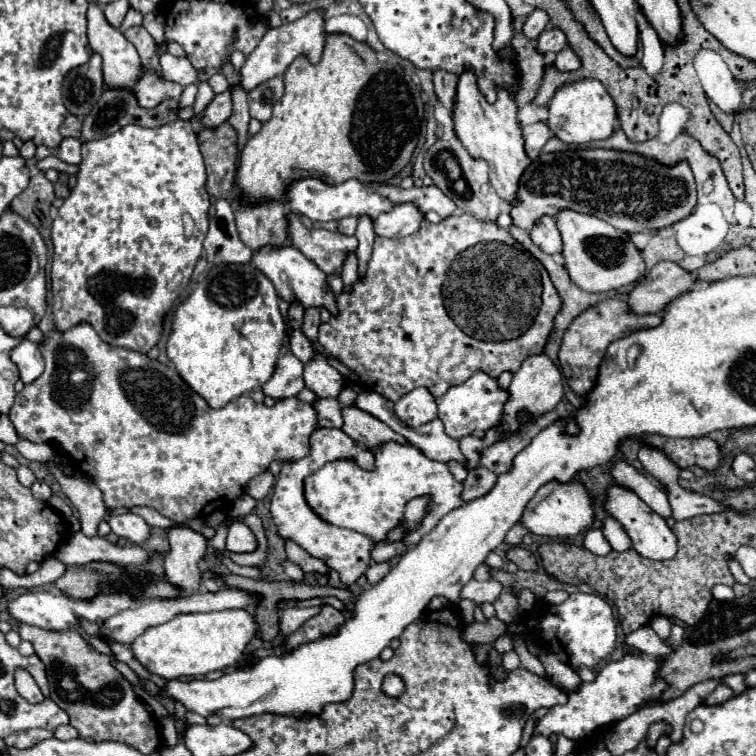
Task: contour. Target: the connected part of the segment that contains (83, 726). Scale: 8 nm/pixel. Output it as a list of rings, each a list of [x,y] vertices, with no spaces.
[[[20,625],[18,633],[24,641],[30,641],[34,645],[36,655],[46,665],[50,697],[68,713],[70,725],[80,733],[80,737],[98,743],[108,739],[128,743],[144,755],[150,755],[162,745],[158,721],[144,709],[130,681],[112,667],[114,653],[98,653],[78,631],[58,633]]]

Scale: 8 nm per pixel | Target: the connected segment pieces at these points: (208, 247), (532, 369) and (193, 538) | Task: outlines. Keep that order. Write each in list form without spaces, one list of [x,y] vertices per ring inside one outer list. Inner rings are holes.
[[[226,199],[216,201],[216,215],[210,219],[210,229],[204,239],[204,253],[206,261],[212,265],[252,261],[252,249],[240,241],[234,211]]]
[[[538,353],[538,355],[530,355],[522,367],[514,373],[514,379],[510,383],[510,399],[504,407],[504,421],[500,429],[510,429],[516,431],[520,427],[520,411],[528,409],[534,417],[552,411],[560,399],[564,397],[564,387],[562,387],[562,373],[558,371],[558,367],[552,363],[552,359],[546,353]]]
[[[190,527],[168,529],[170,553],[164,557],[166,581],[182,593],[196,593],[202,581],[200,561],[206,555],[206,539]]]

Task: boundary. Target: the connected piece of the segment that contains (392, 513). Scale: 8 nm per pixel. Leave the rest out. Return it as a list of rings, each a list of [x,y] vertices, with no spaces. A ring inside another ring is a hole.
[[[388,441],[376,447],[370,447],[374,455],[374,469],[362,469],[354,459],[336,459],[328,461],[322,469],[304,479],[304,497],[308,507],[326,523],[336,527],[346,527],[358,531],[372,539],[372,561],[386,563],[392,557],[404,555],[408,549],[418,545],[418,541],[436,527],[436,523],[456,507],[462,507],[462,483],[458,483],[448,465],[424,457],[410,443]],[[416,497],[430,497],[426,515],[420,525],[406,533],[400,541],[386,541],[388,533],[398,527],[404,519],[404,507]]]

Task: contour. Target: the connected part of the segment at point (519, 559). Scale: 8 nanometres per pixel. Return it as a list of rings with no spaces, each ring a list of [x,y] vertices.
[[[512,547],[508,551],[508,559],[514,561],[520,569],[524,571],[536,571],[538,569],[538,563],[536,563],[536,557],[528,551],[528,549],[522,549],[522,547]]]

